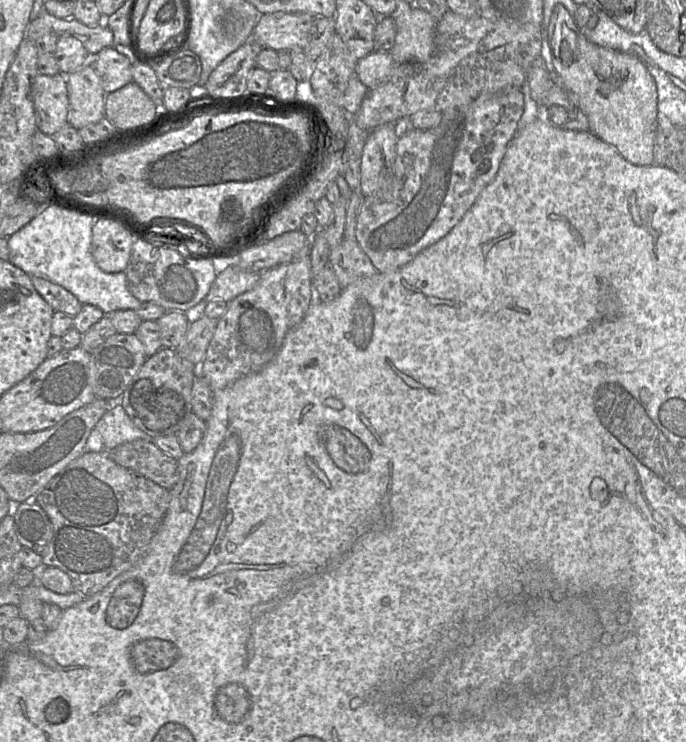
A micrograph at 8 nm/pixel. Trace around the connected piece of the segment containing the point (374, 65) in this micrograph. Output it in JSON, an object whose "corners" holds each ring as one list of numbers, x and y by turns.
{"corners":[[373,51,357,61,355,74,368,89,374,89,387,80,395,65,389,51]]}

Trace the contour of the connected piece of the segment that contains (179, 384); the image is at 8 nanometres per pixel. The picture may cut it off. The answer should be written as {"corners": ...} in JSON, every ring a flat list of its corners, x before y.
{"corners":[[161,348,146,361,125,389,121,406,141,431,151,438,176,435,184,419,192,412,191,393,195,365,180,357,175,349]]}

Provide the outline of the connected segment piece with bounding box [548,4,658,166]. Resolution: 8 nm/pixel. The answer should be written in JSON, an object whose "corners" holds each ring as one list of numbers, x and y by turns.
{"corners":[[562,4,554,7,548,27,548,40,555,70,561,78,562,85,572,95,573,102,588,118,589,131,615,146,630,163,640,166,655,164,653,150,658,127,657,87,643,62,634,55,590,42]]}

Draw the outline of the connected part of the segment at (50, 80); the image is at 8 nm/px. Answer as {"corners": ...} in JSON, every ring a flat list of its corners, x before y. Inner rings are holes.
{"corners":[[36,76,33,85,33,102,37,115,38,130,53,136,65,124,68,115,68,90,66,76]]}

